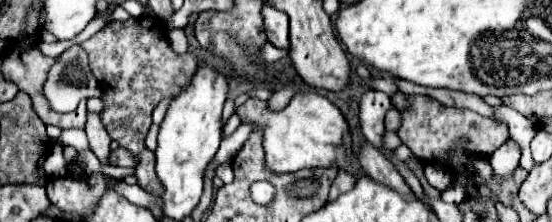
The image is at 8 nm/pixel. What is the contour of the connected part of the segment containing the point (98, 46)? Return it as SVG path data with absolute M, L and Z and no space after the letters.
M131 17L127 21L111 21L97 35L87 39L83 43L83 49L89 55L91 73L97 77L97 81L103 87L103 101L105 101L105 109L101 113L103 125L105 125L107 133L111 135L111 139L119 141L121 147L129 149L131 153L135 153L139 157L139 163L135 167L135 177L139 179L139 187L143 191L147 191L149 195L157 197L161 193L161 183L157 181L157 175L155 175L155 155L153 155L153 151L149 151L145 147L145 135L151 127L151 113L161 99L173 97L173 95L181 93L181 89L185 89L185 85L189 85L189 77L193 77L195 67L197 67L197 57L191 53L175 55L167 43L167 29L165 29L163 21L161 19L155 21L151 17L137 17L137 19Z

